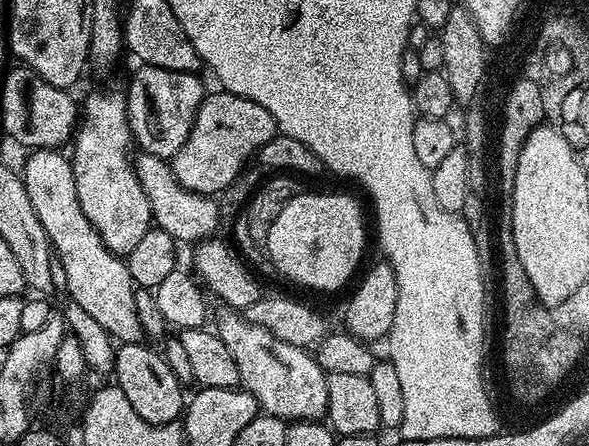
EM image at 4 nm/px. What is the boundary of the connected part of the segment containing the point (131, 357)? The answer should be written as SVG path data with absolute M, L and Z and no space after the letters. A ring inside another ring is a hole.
M122 343L116 349L111 367L112 374L117 375L116 387L123 390L127 402L131 402L131 410L139 414L149 424L171 424L180 421L183 409L187 404L184 396L183 385L172 373L164 356L156 347L148 343L126 344Z

